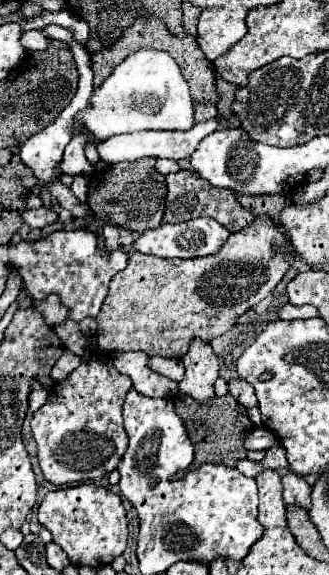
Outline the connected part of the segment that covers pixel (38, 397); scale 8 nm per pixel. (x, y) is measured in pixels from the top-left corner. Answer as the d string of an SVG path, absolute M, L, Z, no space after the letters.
M34 380L34 386L32 386L32 394L30 394L30 410L36 412L40 406L46 404L46 398L48 398L48 390L44 390L40 384L36 384Z

